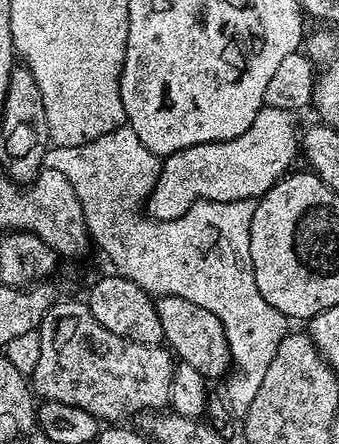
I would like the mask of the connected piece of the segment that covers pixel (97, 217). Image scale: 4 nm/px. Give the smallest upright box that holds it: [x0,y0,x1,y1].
[44,125,287,412]

